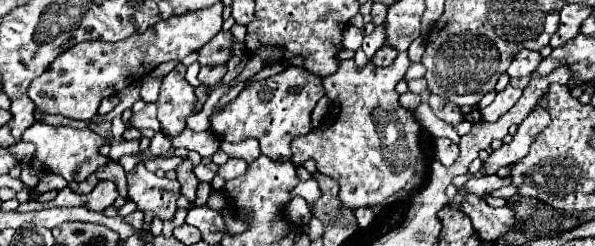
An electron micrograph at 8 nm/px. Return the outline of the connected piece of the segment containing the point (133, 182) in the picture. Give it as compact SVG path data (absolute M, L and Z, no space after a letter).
M121 156L119 164L127 172L129 200L133 200L137 208L145 212L143 230L149 230L153 218L161 220L173 218L177 210L175 200L181 194L179 182L169 178L159 178L155 172L149 172L137 156Z

